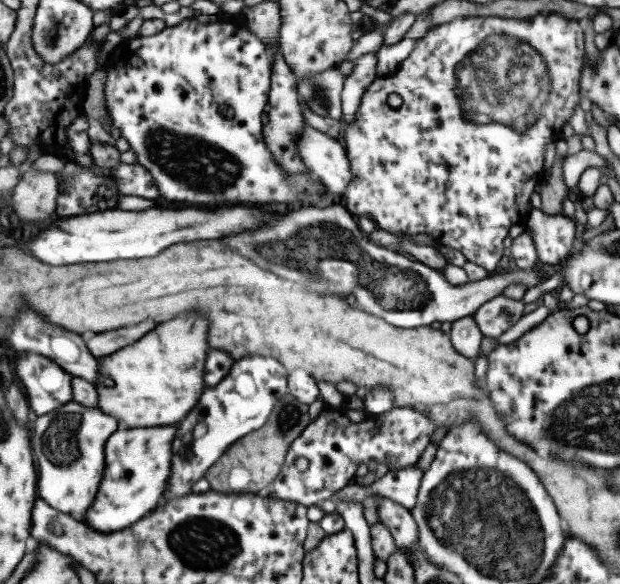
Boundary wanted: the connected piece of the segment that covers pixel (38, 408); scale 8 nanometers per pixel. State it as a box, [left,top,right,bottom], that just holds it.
[16,353,74,418]

